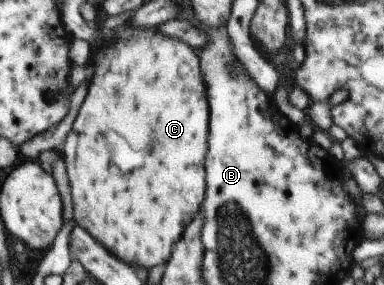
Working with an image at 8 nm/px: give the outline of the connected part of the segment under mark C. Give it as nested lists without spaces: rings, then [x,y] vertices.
[[[124,27],[118,35],[118,41],[108,49],[100,51],[96,57],[96,71],[92,75],[92,83],[86,95],[86,101],[74,119],[70,133],[63,145],[63,159],[67,167],[68,181],[71,187],[72,203],[74,203],[74,222],[86,229],[100,245],[104,245],[114,257],[124,261],[129,266],[146,267],[167,263],[172,252],[172,245],[182,237],[186,225],[196,217],[204,199],[204,159],[208,151],[208,105],[206,105],[206,89],[198,67],[196,51],[178,39],[168,39],[164,35],[156,35],[154,29],[132,29]]]

